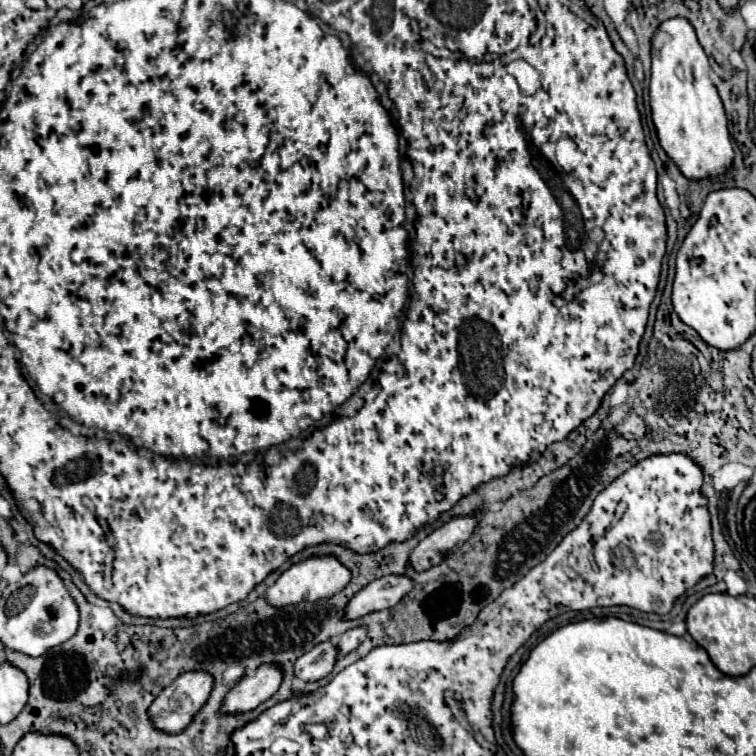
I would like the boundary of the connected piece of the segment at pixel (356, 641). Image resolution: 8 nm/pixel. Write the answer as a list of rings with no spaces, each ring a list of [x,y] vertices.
[[[355,626],[355,628],[347,630],[347,632],[341,636],[339,644],[337,644],[339,654],[349,654],[349,652],[353,652],[365,638],[367,638],[367,628],[363,628],[363,626]]]

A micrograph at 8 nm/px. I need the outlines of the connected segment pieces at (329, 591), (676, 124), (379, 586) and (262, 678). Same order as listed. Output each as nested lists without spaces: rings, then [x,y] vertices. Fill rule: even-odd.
[[[315,554],[287,568],[279,576],[279,580],[265,592],[265,596],[273,606],[281,608],[287,604],[299,604],[303,600],[319,600],[333,596],[339,590],[343,590],[349,584],[349,580],[351,580],[351,570],[345,564],[341,564],[335,554]]]
[[[685,18],[665,20],[653,36],[651,58],[649,96],[661,148],[687,180],[699,182],[725,176],[735,158],[727,130],[727,114],[723,112],[723,102],[711,82],[711,66],[697,42],[693,26]]]
[[[407,574],[395,576],[381,576],[367,584],[349,604],[345,610],[345,618],[361,618],[375,610],[385,610],[395,606],[407,592],[411,592],[413,580]]]
[[[261,664],[255,674],[243,676],[225,696],[223,712],[247,712],[271,698],[283,682],[283,670],[279,664]]]

